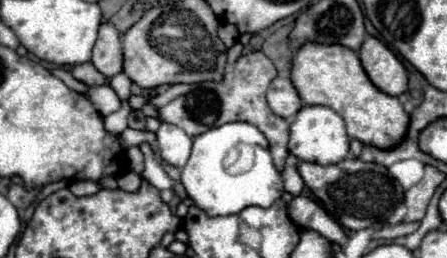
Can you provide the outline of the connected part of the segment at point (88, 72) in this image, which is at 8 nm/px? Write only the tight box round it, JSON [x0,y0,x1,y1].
[73,63,109,85]

